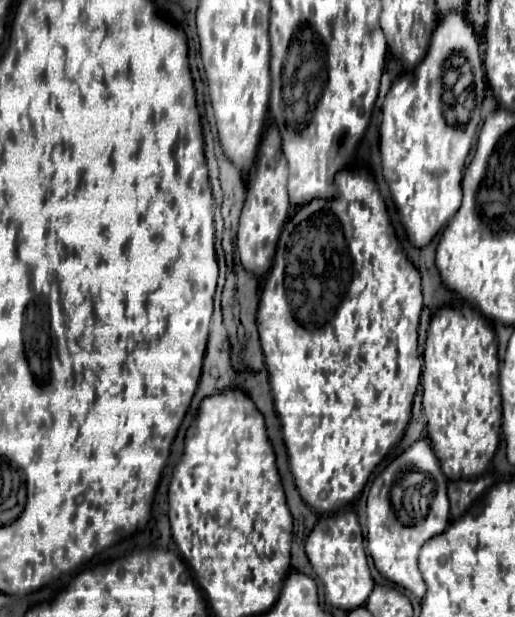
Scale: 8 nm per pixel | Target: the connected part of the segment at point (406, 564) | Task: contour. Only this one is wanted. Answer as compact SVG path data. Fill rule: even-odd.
M427 438L415 442L405 454L381 472L367 498L367 548L377 572L395 586L409 590L417 598L425 596L425 582L417 568L421 546L439 536L449 524L447 480L439 472L439 462Z

